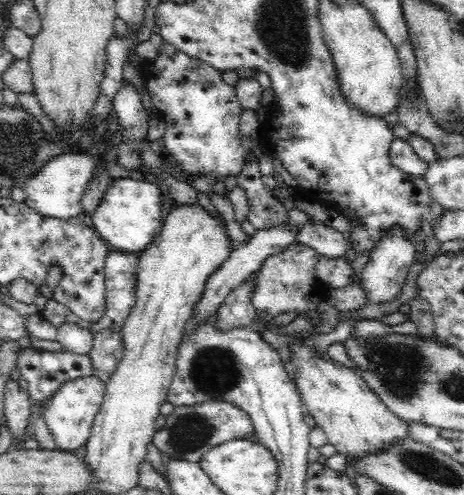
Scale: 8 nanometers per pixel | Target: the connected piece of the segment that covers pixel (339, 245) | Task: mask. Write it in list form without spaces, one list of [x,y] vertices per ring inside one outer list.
[[[308,217],[308,221],[300,229],[297,243],[314,248],[319,255],[327,256],[332,261],[343,257],[350,244],[339,230],[326,226],[314,217]]]

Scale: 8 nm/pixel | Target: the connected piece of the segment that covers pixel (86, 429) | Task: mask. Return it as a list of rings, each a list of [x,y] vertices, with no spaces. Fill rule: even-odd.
[[[94,374],[64,382],[58,392],[44,406],[43,420],[60,451],[73,453],[87,444],[100,403],[105,395],[105,382]]]

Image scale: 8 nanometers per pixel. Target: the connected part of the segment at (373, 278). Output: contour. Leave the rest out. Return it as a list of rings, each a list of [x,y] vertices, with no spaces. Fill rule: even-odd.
[[[392,227],[384,238],[370,251],[370,260],[362,266],[362,290],[367,300],[376,304],[390,302],[400,295],[402,287],[406,284],[406,277],[412,262],[415,262],[416,250],[409,240],[407,231],[403,227]]]

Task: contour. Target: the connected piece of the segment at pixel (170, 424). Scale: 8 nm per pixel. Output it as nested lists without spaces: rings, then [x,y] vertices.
[[[204,402],[203,405],[195,405],[194,408],[191,406],[175,407],[166,417],[166,426],[162,430],[156,431],[152,444],[156,446],[156,450],[160,452],[164,462],[200,463],[201,457],[214,446],[219,446],[232,439],[244,439],[250,434],[253,434],[253,428],[246,413],[238,410],[235,406],[229,405],[227,402]]]

